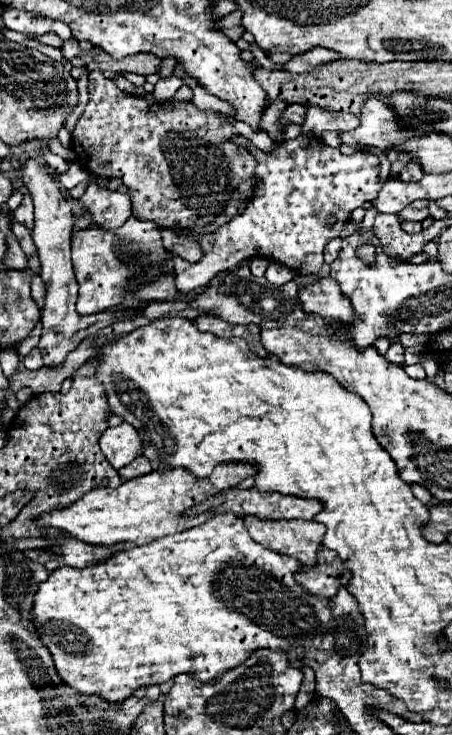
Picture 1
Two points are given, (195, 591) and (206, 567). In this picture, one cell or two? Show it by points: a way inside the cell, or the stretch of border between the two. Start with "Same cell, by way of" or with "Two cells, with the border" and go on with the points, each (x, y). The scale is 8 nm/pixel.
Same cell, by way of (201, 590)

